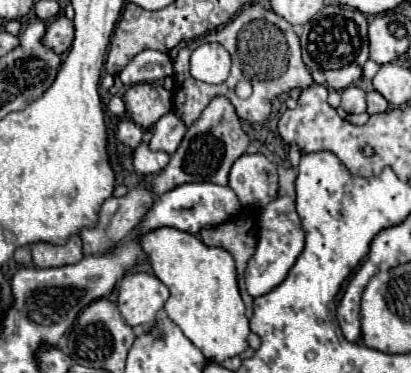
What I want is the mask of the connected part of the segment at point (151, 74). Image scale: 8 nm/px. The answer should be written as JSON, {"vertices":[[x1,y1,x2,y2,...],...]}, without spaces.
{"vertices":[[160,50,140,52,124,70,118,72,118,78,124,86,138,82,162,82,166,76,172,76,172,60]]}

